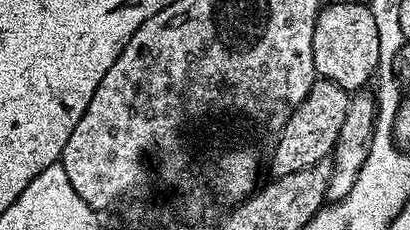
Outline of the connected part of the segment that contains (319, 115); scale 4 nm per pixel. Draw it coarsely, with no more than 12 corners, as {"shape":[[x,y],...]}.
{"shape":[[316,78],[278,128],[272,176],[332,154],[349,92]]}

